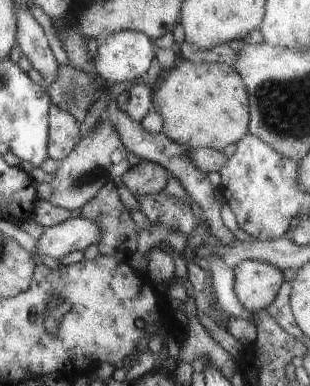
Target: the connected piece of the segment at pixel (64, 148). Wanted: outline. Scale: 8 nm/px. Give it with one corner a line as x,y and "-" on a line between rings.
57,106
49,108
49,138
48,154
58,162
69,156
69,153
77,146
80,141
80,123
70,113

